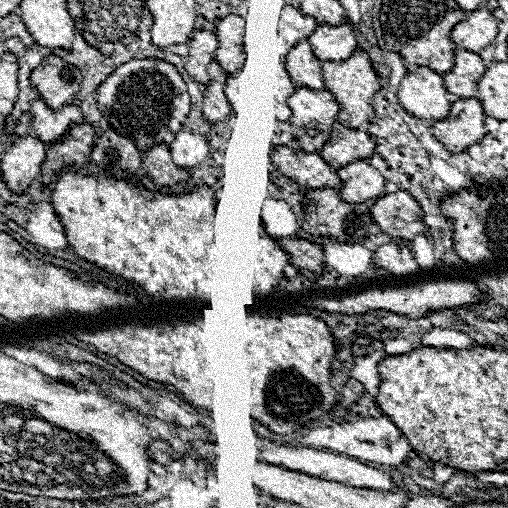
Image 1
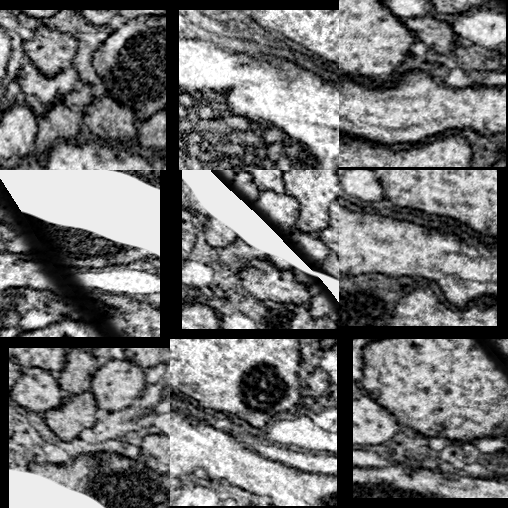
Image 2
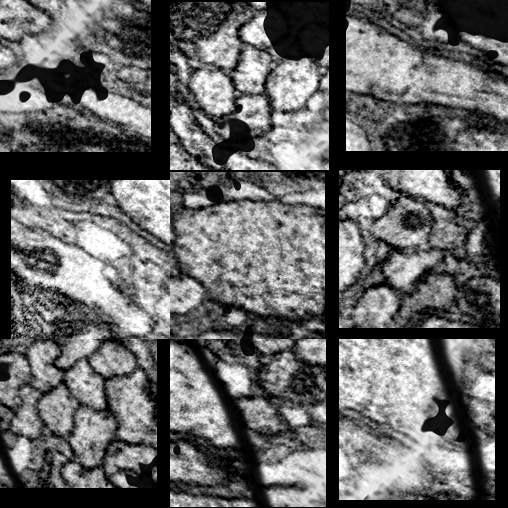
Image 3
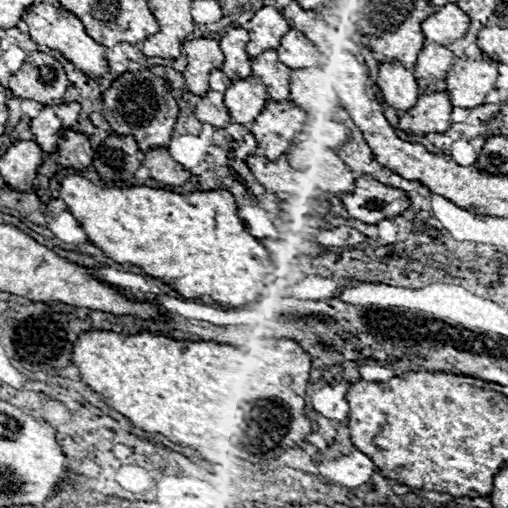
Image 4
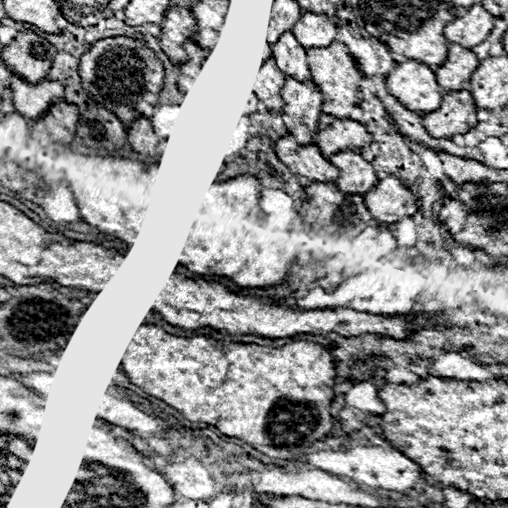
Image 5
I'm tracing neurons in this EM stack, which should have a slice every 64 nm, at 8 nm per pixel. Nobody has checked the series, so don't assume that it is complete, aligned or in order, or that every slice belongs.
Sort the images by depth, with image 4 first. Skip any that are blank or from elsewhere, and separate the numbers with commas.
4, 3, 5, 1, 2

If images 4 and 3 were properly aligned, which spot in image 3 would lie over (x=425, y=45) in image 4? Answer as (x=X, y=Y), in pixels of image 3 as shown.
(x=244, y=48)

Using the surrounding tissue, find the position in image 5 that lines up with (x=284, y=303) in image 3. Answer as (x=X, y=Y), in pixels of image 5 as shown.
(x=506, y=486)

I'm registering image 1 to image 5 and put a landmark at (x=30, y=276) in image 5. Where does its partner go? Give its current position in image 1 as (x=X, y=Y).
(x=32, y=313)

